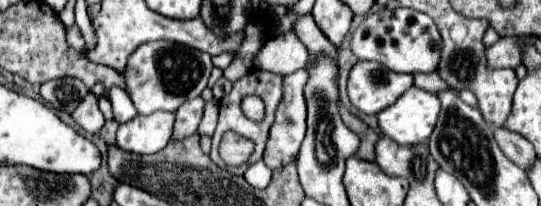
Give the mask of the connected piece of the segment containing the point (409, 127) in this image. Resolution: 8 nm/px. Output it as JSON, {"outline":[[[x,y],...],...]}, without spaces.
{"outline":[[[412,86],[398,102],[378,114],[378,126],[386,138],[402,146],[414,146],[428,140],[436,126],[438,112],[438,96]]]}

